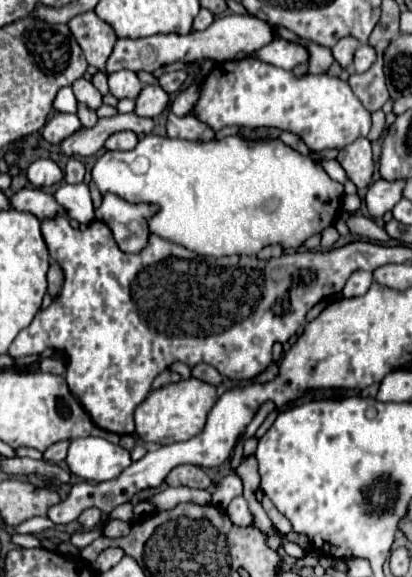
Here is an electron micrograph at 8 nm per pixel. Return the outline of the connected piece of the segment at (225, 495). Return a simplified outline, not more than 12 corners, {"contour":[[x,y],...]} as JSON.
{"contour":[[237,474],[215,482],[211,506],[225,510],[243,484]]}

